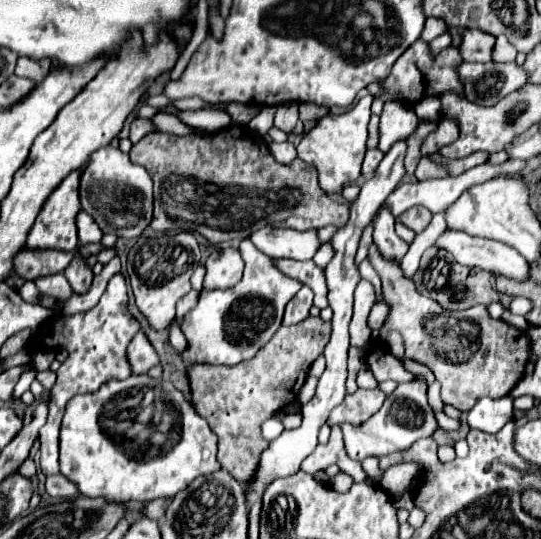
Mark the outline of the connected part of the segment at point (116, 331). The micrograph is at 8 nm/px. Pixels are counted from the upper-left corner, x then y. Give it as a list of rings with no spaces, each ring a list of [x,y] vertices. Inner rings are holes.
[[[116,274],[110,282],[106,292],[102,294],[100,302],[84,312],[74,316],[54,316],[50,322],[46,322],[46,348],[58,350],[64,348],[69,354],[66,362],[58,368],[58,380],[54,388],[50,390],[50,416],[46,420],[46,436],[44,426],[40,428],[40,466],[44,474],[58,474],[58,432],[65,412],[65,407],[76,395],[96,392],[106,380],[118,378],[124,380],[130,376],[130,366],[126,360],[126,348],[132,340],[132,336],[140,330],[140,324],[128,314],[128,290],[126,280],[122,274]]]

